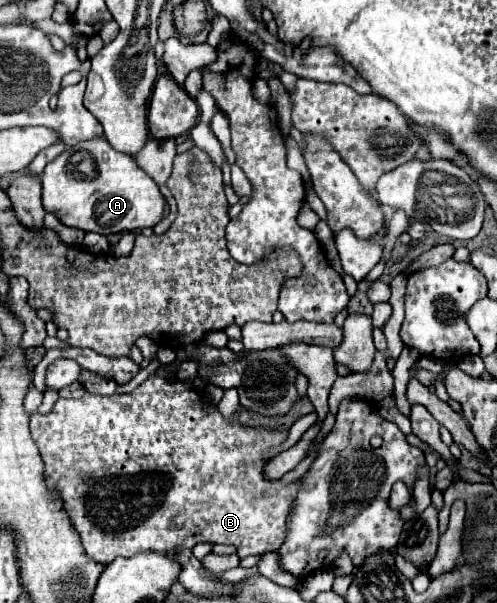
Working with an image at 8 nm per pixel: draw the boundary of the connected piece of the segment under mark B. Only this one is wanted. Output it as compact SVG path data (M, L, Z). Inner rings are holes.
M150 376L130 394L112 394L112 396L84 394L78 400L60 398L48 414L40 414L40 412L30 414L30 432L44 460L44 482L62 500L64 510L72 518L72 526L80 534L80 540L82 540L82 546L88 558L106 566L108 562L112 562L118 556L134 556L144 550L156 550L156 552L174 556L182 548L194 548L198 542L234 544L238 548L238 556L244 558L250 554L274 552L280 548L280 544L284 544L284 536L288 532L288 520L292 514L292 504L296 500L296 494L304 478L296 478L288 484L284 482L284 478L278 478L278 480L266 478L264 468L270 462L270 458L264 458L264 456L270 454L274 448L280 448L286 442L288 430L266 430L266 428L242 426L238 420L240 412L242 412L242 406L238 406L238 412L232 418L224 418L216 406L210 406L208 400L198 390L192 388L190 382L180 382L180 380L168 382L164 378Z

